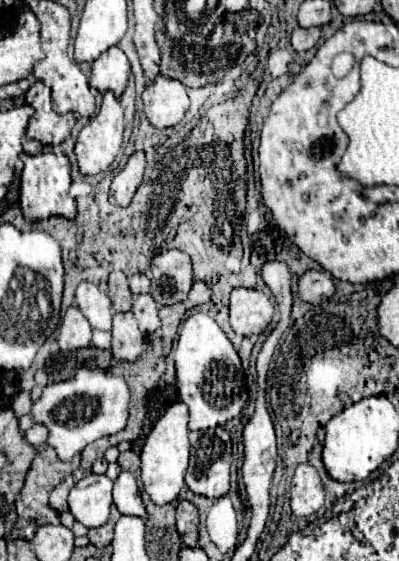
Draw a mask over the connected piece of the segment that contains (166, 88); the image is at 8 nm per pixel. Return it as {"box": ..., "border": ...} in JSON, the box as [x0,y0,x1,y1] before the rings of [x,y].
{"box":[141,75,189,129],"border":[[[159,75],[153,83],[145,87],[141,99],[143,113],[155,129],[177,125],[189,109],[185,85],[181,85],[177,79],[167,79],[163,75]]]}

